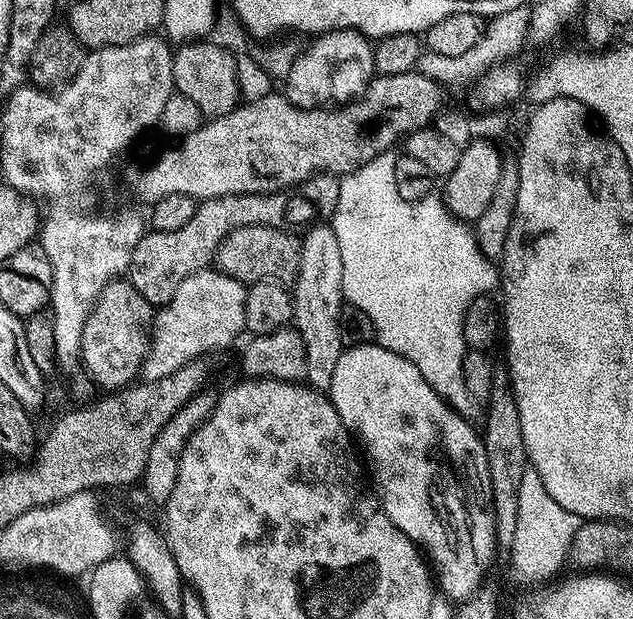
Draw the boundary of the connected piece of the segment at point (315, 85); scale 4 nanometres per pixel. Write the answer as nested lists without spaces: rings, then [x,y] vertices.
[[[340,28],[338,32],[322,32],[316,38],[310,39],[309,46],[301,52],[298,59],[291,66],[290,72],[283,77],[283,95],[297,108],[324,108],[326,106],[340,106],[352,102],[362,96],[365,87],[373,79],[373,44],[360,32],[352,28]]]

